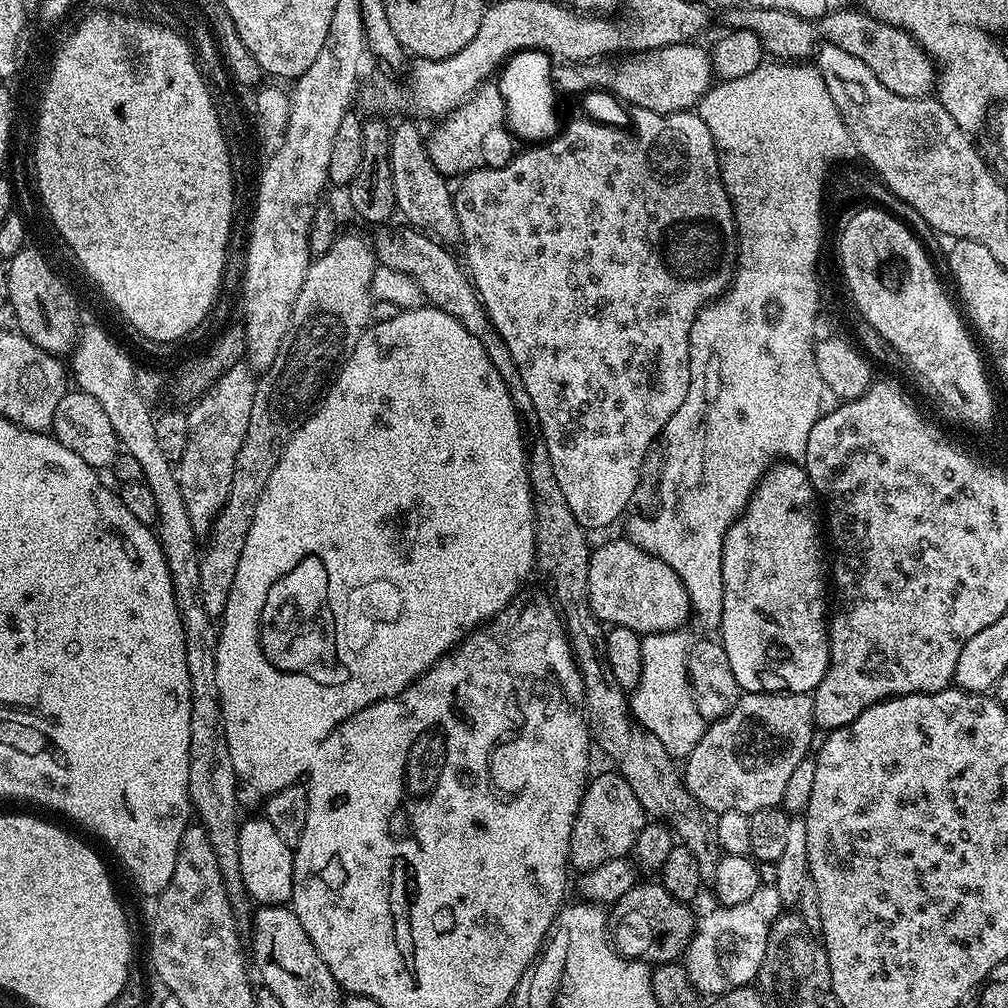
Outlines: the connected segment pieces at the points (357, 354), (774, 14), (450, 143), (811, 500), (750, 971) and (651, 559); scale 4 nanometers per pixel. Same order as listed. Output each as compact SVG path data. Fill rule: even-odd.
M421 306L419 308L406 308L397 311L396 316L389 320L377 319L358 338L358 346L348 356L342 370L332 381L331 388L324 393L315 412L309 416L308 421L298 429L284 447L282 458L278 458L278 466L274 466L274 474L270 474L270 482L266 482L266 490L262 498L258 498L258 506L254 510L254 518L250 522L250 530L246 534L246 546L242 546L242 554L238 558L238 571L234 574L234 586L230 586L230 598L226 598L223 616L218 620L218 635L220 641L216 647L216 665L218 666L218 698L220 699L220 713L226 734L226 746L230 746L230 762L234 762L234 774L241 785L248 787L252 796L267 798L278 794L286 786L297 783L307 773L312 765L314 754L318 754L318 746L337 728L342 721L350 718L358 710L370 706L379 700L397 696L402 689L410 686L434 662L438 662L447 652L452 651L465 635L477 626L483 626L497 614L503 613L513 603L520 583L527 578L536 568L536 508L532 504L532 491L528 477L528 453L523 442L521 423L515 412L514 402L510 398L510 390L494 370L494 362L486 354L482 342L462 326L454 316L446 314L435 306Z
M729 8L727 27L745 28L758 34L765 53L784 62L800 62L811 57L821 41L833 44L838 50L846 50L846 54L854 54L854 58L862 58L886 90L894 90L894 94L906 98L927 97L931 93L928 91L931 88L933 91L937 83L938 69L922 45L909 32L882 22L863 10L855 12L854 8L841 8L815 22L777 8Z
M496 82L481 84L461 108L443 117L432 133L427 133L428 157L445 178L463 177L485 166L500 168L509 164L514 155L514 136L505 119L505 106Z
M776 462L760 479L743 514L724 535L722 546L722 614L718 639L724 645L730 670L745 692L811 694L828 669L830 646L830 572L816 529L818 497L808 472L796 462Z
M763 884L741 905L712 908L711 912L697 917L692 940L682 957L691 984L704 996L717 996L755 981L765 957L771 923L781 915L784 905L775 885Z
M631 539L608 540L595 545L588 571L588 605L605 626L621 624L641 634L665 631L666 626L684 626L693 615L688 591L678 574L664 560L645 552Z

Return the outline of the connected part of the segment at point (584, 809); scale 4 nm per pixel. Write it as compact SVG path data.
M615 770L604 772L601 776L593 775L584 789L584 797L578 806L578 814L574 818L574 830L570 834L570 850L568 858L573 869L580 868L581 873L589 872L592 868L602 866L608 860L619 860L631 853L636 835L644 829L646 813L638 802L634 790L630 790L627 782Z

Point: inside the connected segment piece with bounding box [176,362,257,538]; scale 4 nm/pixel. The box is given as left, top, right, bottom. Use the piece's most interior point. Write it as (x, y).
(216, 430)

